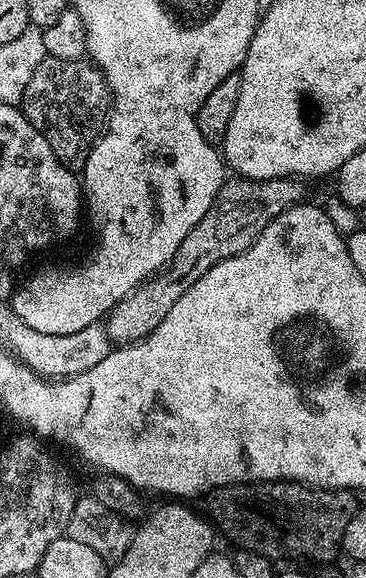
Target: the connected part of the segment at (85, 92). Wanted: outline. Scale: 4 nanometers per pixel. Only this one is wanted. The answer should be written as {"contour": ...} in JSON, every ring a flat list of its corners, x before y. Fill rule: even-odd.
{"contour":[[45,55,38,70,34,70,30,83,26,85,19,107,24,117,43,134,46,142,50,142,54,154,63,164,80,166,88,159,92,147,102,135,102,129,110,115,110,93,103,72,87,59,63,60]]}

